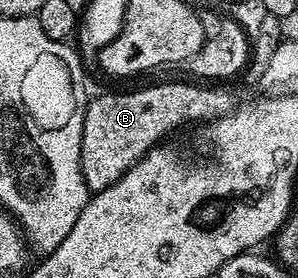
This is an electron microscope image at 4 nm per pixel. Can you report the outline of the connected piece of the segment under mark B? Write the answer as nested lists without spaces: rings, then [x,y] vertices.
[[[187,81],[160,82],[157,86],[144,86],[125,94],[100,94],[85,105],[80,167],[89,191],[110,188],[110,184],[121,178],[148,150],[165,141],[171,130],[215,120],[236,109],[238,99],[230,91]]]

